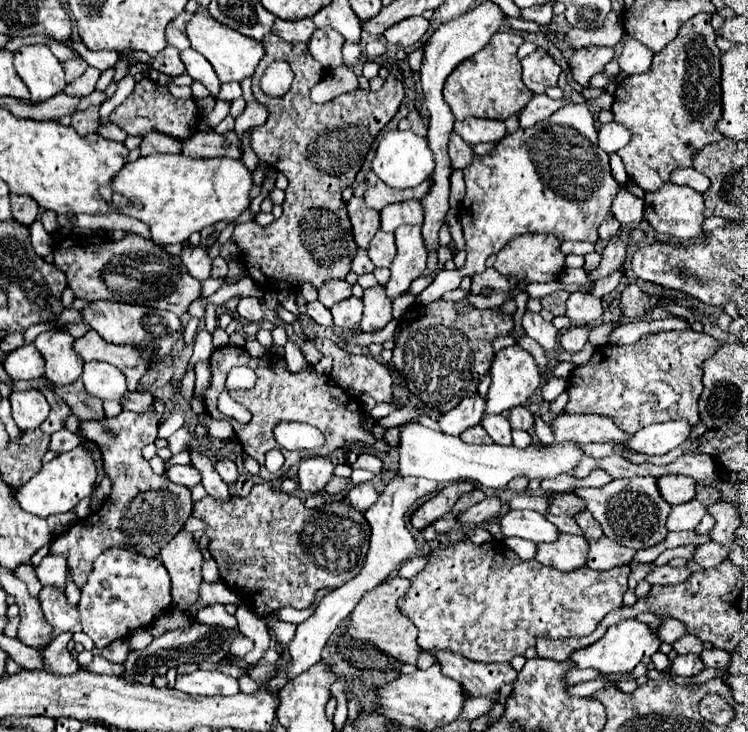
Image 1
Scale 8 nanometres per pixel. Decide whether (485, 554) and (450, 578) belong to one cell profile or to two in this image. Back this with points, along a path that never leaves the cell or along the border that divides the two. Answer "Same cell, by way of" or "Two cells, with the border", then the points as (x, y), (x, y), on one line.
Same cell, by way of (457, 559), (457, 571)

